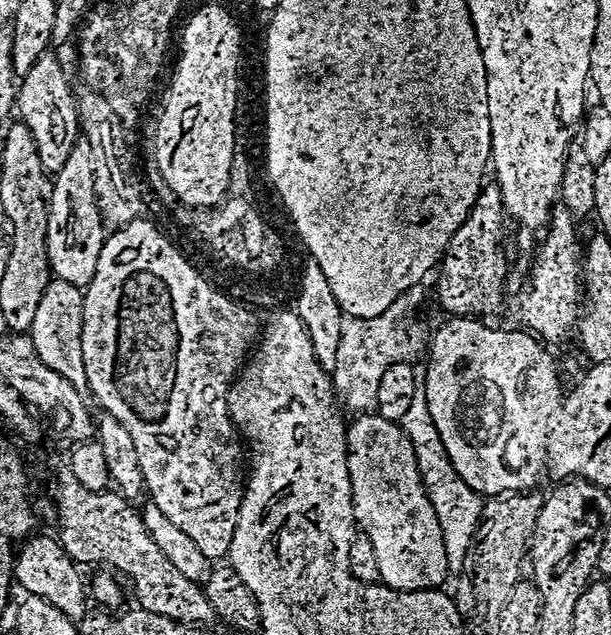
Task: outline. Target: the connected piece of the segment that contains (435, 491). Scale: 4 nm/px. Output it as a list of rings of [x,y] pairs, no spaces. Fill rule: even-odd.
[[[415,398],[412,409],[404,413],[400,430],[412,445],[416,453],[416,465],[422,478],[422,487],[426,491],[428,501],[440,523],[444,543],[444,553],[447,557],[447,572],[457,573],[464,565],[464,557],[474,539],[474,531],[482,518],[483,500],[471,490],[456,473],[446,456],[444,445],[436,433],[436,425],[428,413],[425,398]]]

